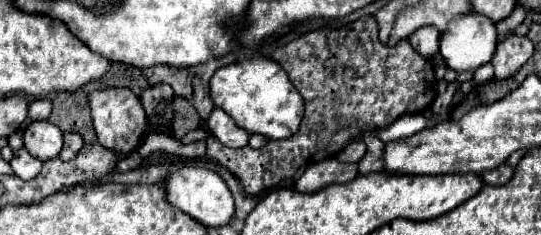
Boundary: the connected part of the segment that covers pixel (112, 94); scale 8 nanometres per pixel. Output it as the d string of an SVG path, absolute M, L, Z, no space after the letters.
M105 89L91 93L89 99L91 105L91 117L93 127L97 133L97 139L103 147L119 153L131 153L139 147L145 129L147 129L147 117L143 111L143 105L139 103L139 97L131 89Z

